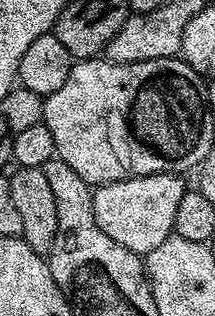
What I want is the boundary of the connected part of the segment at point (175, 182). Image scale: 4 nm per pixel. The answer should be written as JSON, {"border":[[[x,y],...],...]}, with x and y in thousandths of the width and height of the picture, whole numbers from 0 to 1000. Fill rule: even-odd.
{"border":[[[726,544],[712,557],[609,557],[591,570],[540,570],[512,582],[456,582],[433,595],[433,674],[442,703],[498,753],[535,753],[553,778],[642,804],[688,804],[781,747],[809,744],[814,674],[851,614],[870,604],[847,560],[814,544]]]}

